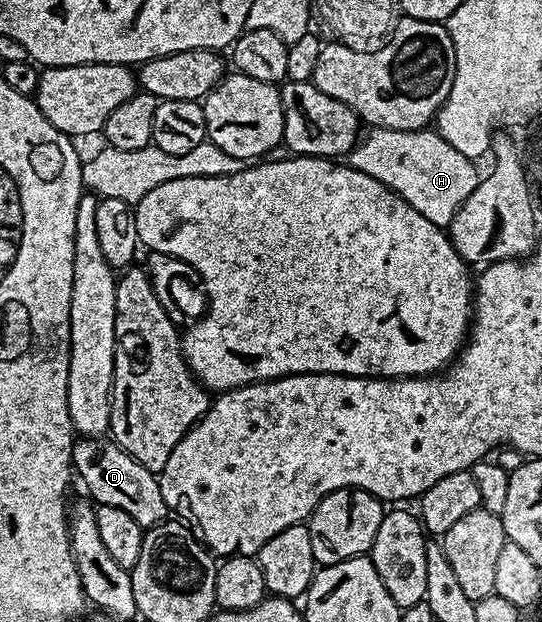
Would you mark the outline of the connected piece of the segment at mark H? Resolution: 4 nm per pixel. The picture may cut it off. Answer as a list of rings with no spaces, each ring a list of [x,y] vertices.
[[[371,128],[355,143],[349,155],[349,165],[355,170],[373,176],[385,188],[389,188],[405,204],[417,208],[425,220],[447,228],[461,204],[473,192],[477,181],[476,163],[461,156],[453,144],[449,144],[434,129],[380,130]]]

